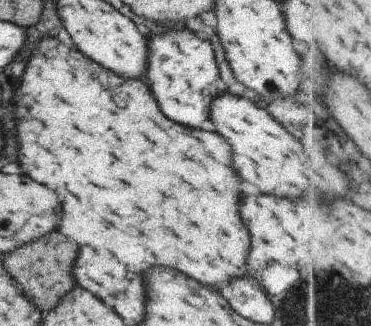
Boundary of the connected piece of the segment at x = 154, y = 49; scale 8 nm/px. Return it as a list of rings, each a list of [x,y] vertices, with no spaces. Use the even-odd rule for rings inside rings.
[[[164,26],[158,35],[158,27],[154,27],[148,37],[150,57],[148,57],[148,79],[152,85],[152,93],[164,115],[180,125],[202,129],[210,119],[210,103],[220,91],[220,69],[214,57],[214,49],[210,40],[197,37],[190,29],[172,29]]]

